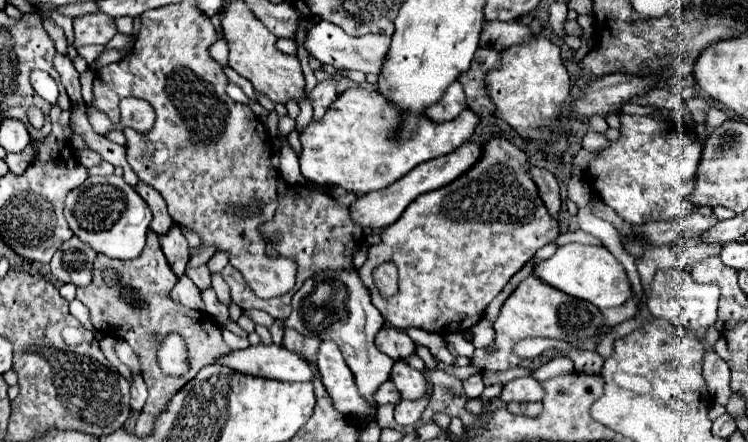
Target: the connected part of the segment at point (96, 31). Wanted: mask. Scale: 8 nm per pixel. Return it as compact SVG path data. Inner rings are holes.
M96 12L74 18L74 48L84 44L106 44L114 34L116 24L112 16Z

